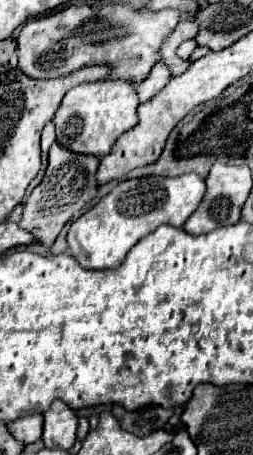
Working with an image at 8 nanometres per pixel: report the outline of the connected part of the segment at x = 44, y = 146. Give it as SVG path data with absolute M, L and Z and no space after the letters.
M47 122L47 126L43 128L43 136L41 136L41 150L47 152L53 142L55 142L55 128L53 128L53 122Z

